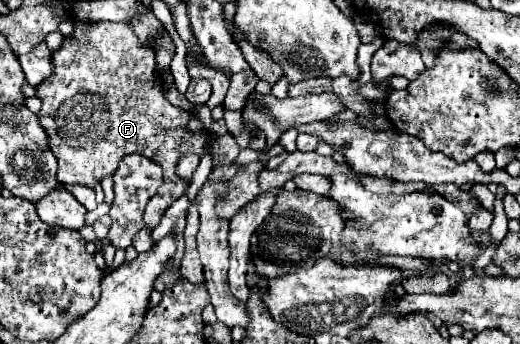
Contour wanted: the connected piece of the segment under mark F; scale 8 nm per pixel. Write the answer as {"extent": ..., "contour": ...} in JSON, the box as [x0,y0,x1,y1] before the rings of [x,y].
{"extent":[36,21,212,229],"contour":[[[76,21],[72,37],[68,39],[64,37],[64,43],[60,45],[60,49],[52,51],[52,67],[54,67],[54,73],[36,87],[36,97],[42,101],[42,109],[36,115],[48,135],[50,151],[54,153],[58,161],[56,179],[60,183],[96,187],[106,175],[114,175],[124,155],[140,153],[152,159],[154,163],[162,167],[164,176],[164,182],[158,189],[158,197],[154,197],[154,203],[148,205],[148,213],[146,213],[146,227],[154,229],[160,223],[164,211],[176,199],[186,195],[188,181],[174,173],[178,157],[188,155],[188,153],[196,153],[204,157],[206,153],[210,153],[212,137],[209,131],[194,113],[174,107],[164,97],[162,79],[156,71],[154,53],[138,45],[138,39],[134,37],[134,33],[126,29],[126,23],[102,25],[102,23],[90,23],[90,21]]]}

